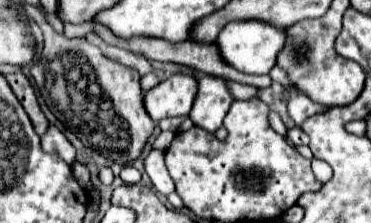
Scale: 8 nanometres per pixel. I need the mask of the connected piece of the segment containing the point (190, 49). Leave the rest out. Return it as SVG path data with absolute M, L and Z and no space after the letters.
M83 22L83 24L65 24L65 36L69 38L75 38L75 36L85 36L89 30L95 30L97 34L101 34L101 38L107 42L107 44L113 44L113 46L119 46L119 48L125 48L125 50L131 50L131 52L139 52L143 56L149 56L151 60L163 60L163 62L177 62L177 64L183 64L187 68L193 68L193 70L199 70L199 72L205 72L205 74L211 74L211 76L223 76L223 78L229 78L229 80L237 80L241 84L247 84L251 82L251 86L255 88L267 88L271 84L271 76L253 76L253 74L237 74L235 70L229 70L229 66L225 66L225 62L221 62L221 56L217 54L217 46L213 44L197 44L197 42L179 42L179 44L171 44L171 42L165 42L165 40L159 40L159 38L133 38L133 40L119 40L117 36L113 36L105 26L99 26L99 24L93 24L93 22Z

